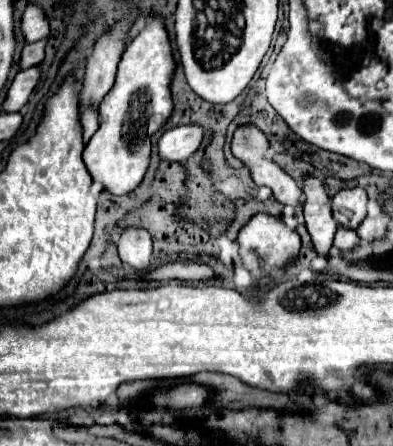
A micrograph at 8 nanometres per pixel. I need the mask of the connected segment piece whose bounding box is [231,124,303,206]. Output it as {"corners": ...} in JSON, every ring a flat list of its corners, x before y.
{"corners":[[243,124,233,132,231,152,241,160,257,186,269,186,281,204,297,206,303,198,299,184,265,154,269,150,267,136,255,124]]}

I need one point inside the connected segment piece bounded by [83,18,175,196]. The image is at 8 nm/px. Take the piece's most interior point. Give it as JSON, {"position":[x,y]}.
{"position":[139,103]}

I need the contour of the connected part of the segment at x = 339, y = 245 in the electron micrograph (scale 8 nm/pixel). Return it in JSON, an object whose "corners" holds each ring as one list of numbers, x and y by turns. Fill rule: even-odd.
{"corners":[[339,226,337,234,335,234,333,246,335,246,337,250,341,250,341,252,351,252,351,250,357,248,357,242,359,242,359,238,357,238,355,230,345,230,345,228]]}

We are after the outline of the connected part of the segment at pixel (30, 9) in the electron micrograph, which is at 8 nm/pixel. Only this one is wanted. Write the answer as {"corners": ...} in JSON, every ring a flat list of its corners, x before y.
{"corners":[[29,4,23,12,23,34,27,42,37,42,41,38,47,38,51,32,49,20,45,16,45,10,37,4]]}

